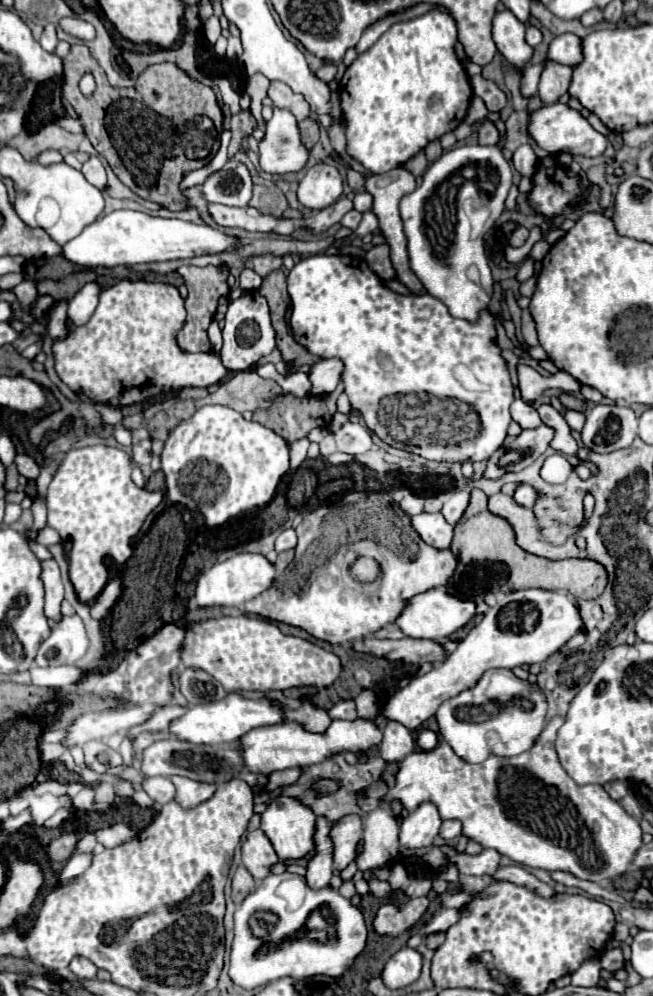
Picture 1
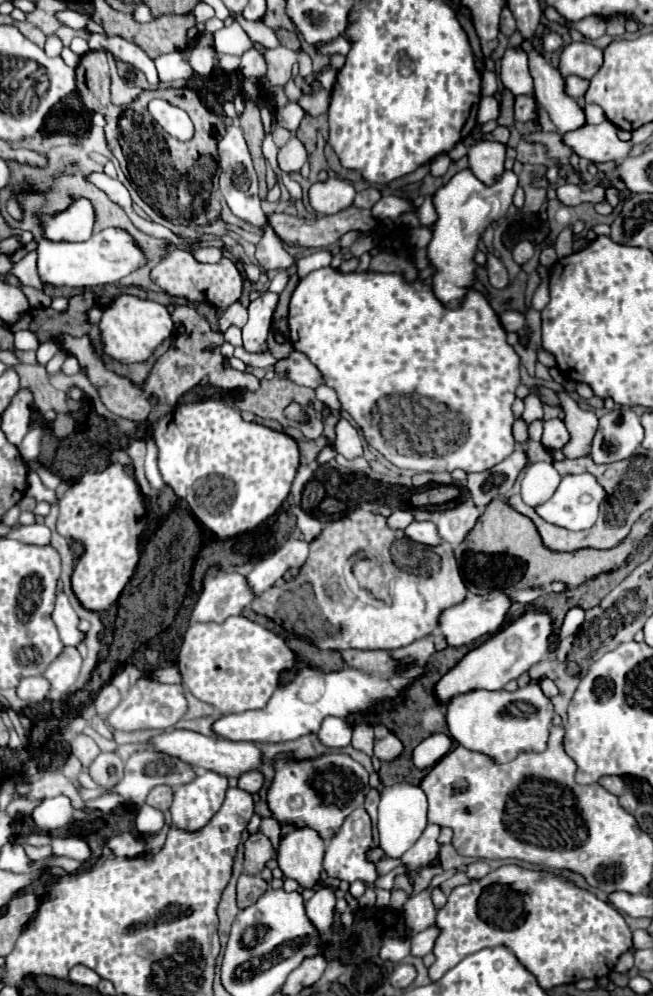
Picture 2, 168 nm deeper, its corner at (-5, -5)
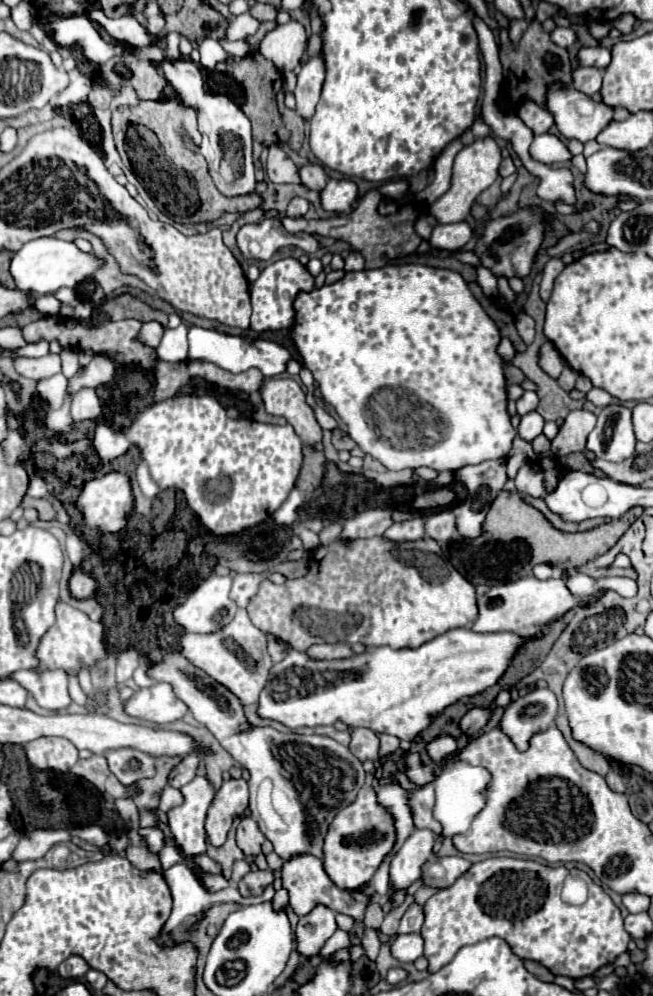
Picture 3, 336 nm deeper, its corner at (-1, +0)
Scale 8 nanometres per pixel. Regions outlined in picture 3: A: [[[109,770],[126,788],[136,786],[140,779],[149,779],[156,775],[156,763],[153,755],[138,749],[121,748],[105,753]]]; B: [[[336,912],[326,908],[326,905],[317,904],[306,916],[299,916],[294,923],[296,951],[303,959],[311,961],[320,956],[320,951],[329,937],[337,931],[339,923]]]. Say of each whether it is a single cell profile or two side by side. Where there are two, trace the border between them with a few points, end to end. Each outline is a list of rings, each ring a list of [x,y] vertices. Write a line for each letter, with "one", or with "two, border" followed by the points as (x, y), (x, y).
A: one
B: one

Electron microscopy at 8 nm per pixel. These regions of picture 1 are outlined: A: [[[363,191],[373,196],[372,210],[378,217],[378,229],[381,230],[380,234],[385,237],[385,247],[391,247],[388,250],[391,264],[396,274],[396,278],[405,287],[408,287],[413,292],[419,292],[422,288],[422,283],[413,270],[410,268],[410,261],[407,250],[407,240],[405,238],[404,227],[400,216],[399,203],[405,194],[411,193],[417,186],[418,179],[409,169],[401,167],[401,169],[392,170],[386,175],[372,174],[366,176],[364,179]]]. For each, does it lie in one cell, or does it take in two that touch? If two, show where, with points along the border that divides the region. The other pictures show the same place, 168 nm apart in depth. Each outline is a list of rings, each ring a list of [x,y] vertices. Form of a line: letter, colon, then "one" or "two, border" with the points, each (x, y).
A: one

